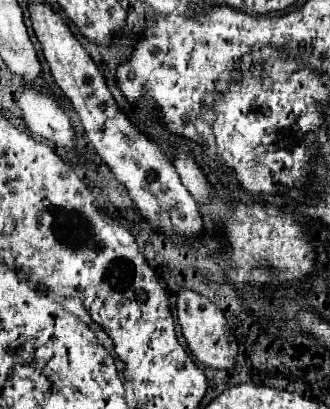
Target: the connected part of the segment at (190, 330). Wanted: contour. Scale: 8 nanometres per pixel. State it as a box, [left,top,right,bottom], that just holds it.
[176,290,238,370]

